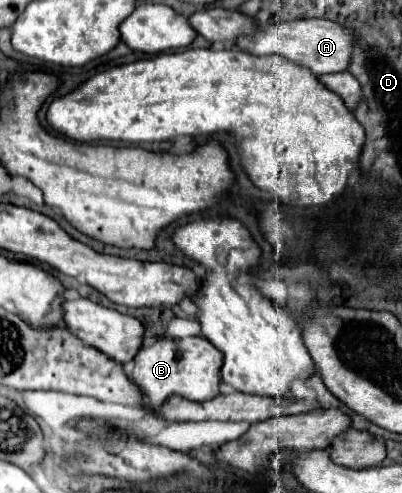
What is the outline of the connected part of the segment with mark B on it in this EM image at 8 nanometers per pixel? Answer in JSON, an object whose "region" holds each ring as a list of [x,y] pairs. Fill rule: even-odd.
{"region":[[[203,336],[193,338],[161,338],[151,346],[143,346],[131,370],[131,380],[143,390],[145,400],[151,408],[163,404],[165,398],[171,394],[181,394],[189,400],[203,402],[219,396],[219,382],[221,382],[221,352]]]}

